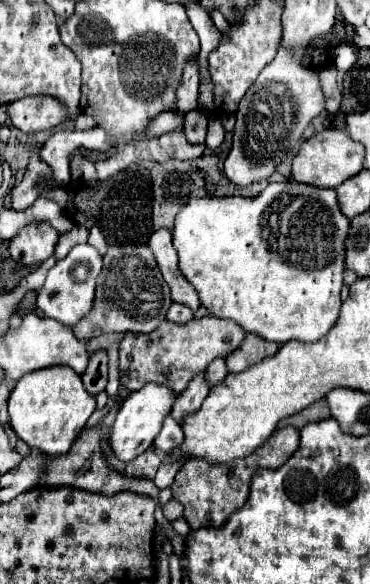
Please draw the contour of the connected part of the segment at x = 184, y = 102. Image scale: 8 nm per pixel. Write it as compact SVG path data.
M199 58L189 60L177 88L177 112L191 112L197 108L199 96Z

